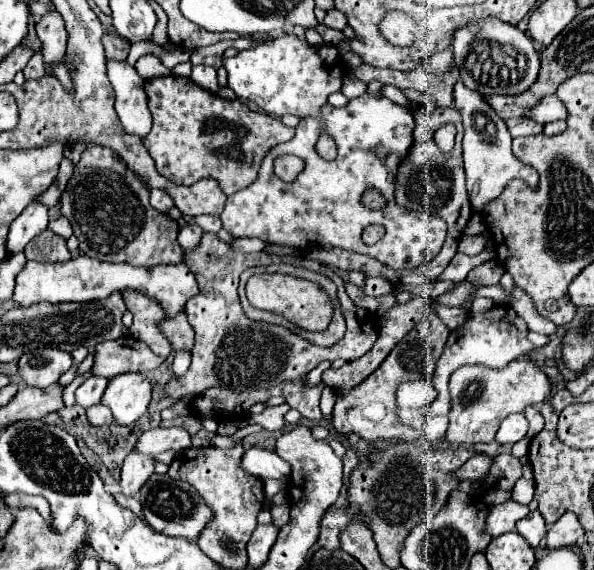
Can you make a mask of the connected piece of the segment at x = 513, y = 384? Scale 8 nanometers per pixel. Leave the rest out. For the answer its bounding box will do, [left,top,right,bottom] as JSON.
[447,357,551,443]

